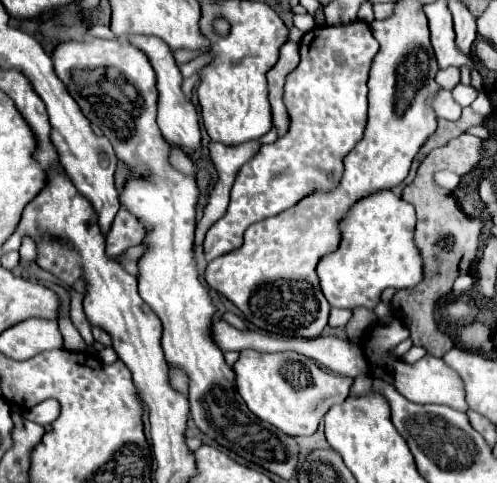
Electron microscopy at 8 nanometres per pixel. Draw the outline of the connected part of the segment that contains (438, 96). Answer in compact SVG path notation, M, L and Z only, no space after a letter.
M439 89L427 103L431 103L431 109L435 111L437 117L441 119L449 119L449 121L457 121L461 117L461 105L455 103L451 91Z

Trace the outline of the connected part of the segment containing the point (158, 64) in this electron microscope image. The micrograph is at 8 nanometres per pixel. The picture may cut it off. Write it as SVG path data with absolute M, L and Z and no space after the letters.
M135 35L135 37L127 37L127 41L135 47L139 47L151 61L155 73L157 73L157 89L159 89L159 115L157 115L157 123L163 131L163 137L167 141L171 141L173 145L177 145L183 153L187 155L195 155L201 149L201 129L199 129L199 117L197 117L197 109L195 105L185 97L185 93L181 91L181 83L183 83L183 75L173 59L171 49L157 37L145 37L145 35Z

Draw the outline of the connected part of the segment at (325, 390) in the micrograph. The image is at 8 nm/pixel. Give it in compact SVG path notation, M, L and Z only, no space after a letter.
M241 351L241 357L233 365L233 371L237 375L237 391L245 399L247 407L259 419L293 437L313 435L329 407L335 403L343 403L353 385L351 377L337 377L333 373L327 373L319 369L311 359L293 351Z

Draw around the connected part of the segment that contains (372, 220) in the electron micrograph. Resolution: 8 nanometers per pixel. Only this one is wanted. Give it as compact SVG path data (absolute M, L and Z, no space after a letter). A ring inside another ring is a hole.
M381 191L357 201L351 211L345 215L341 225L341 245L335 253L325 255L317 265L317 275L321 281L321 289L331 307L339 309L357 309L365 307L369 311L381 301L381 293L387 287L393 289L411 289L423 281L423 261L419 249L413 241L415 231L415 209L411 203L405 203L401 197L391 191Z

